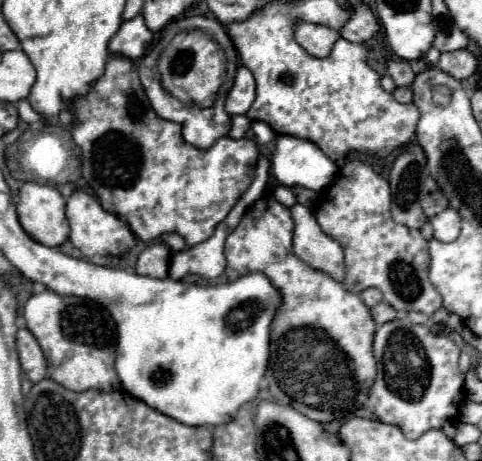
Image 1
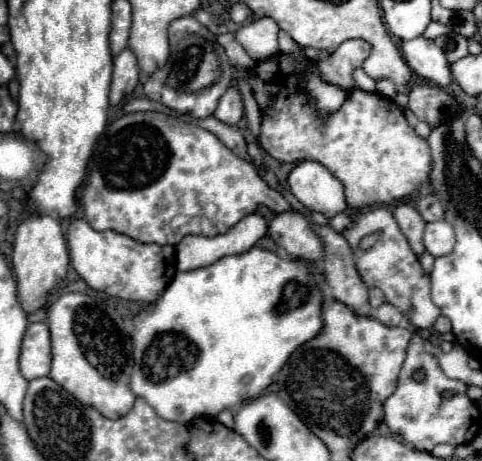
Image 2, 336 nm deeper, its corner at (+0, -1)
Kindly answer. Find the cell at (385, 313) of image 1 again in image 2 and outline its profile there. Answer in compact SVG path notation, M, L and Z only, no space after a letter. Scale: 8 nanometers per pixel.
M382 304L380 308L374 310L372 316L374 316L378 322L386 324L386 326L400 326L404 314L400 314L400 310L396 310L396 306L392 306L392 304Z

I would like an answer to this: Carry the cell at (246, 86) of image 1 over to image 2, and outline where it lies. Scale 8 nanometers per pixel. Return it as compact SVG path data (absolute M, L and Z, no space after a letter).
M228 88L226 94L220 98L220 104L214 112L214 116L224 122L224 124L230 124L230 126L236 126L240 122L244 114L244 106L242 106L242 98L240 98L240 92L236 88Z

